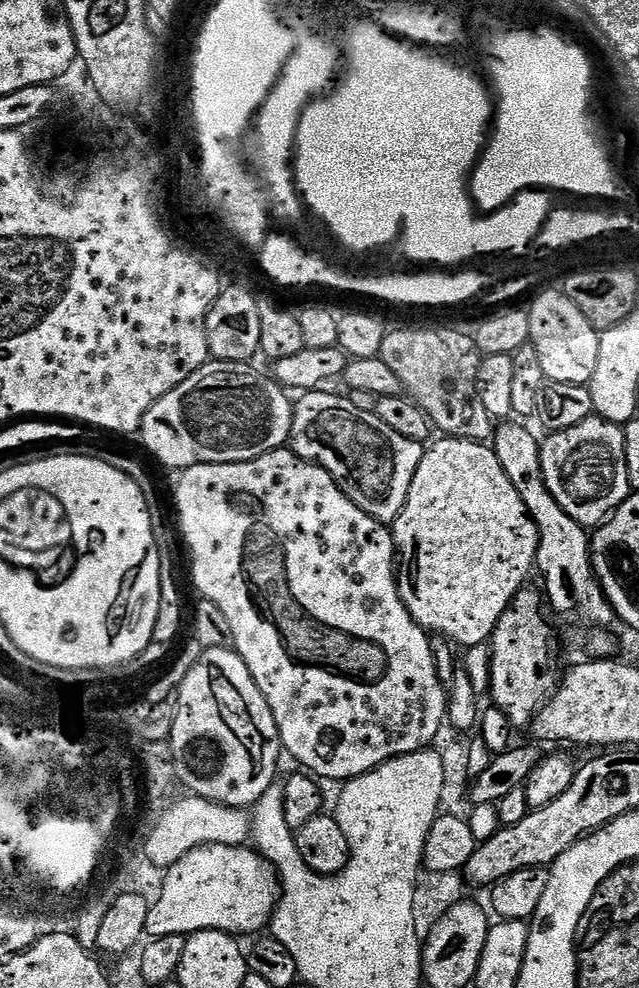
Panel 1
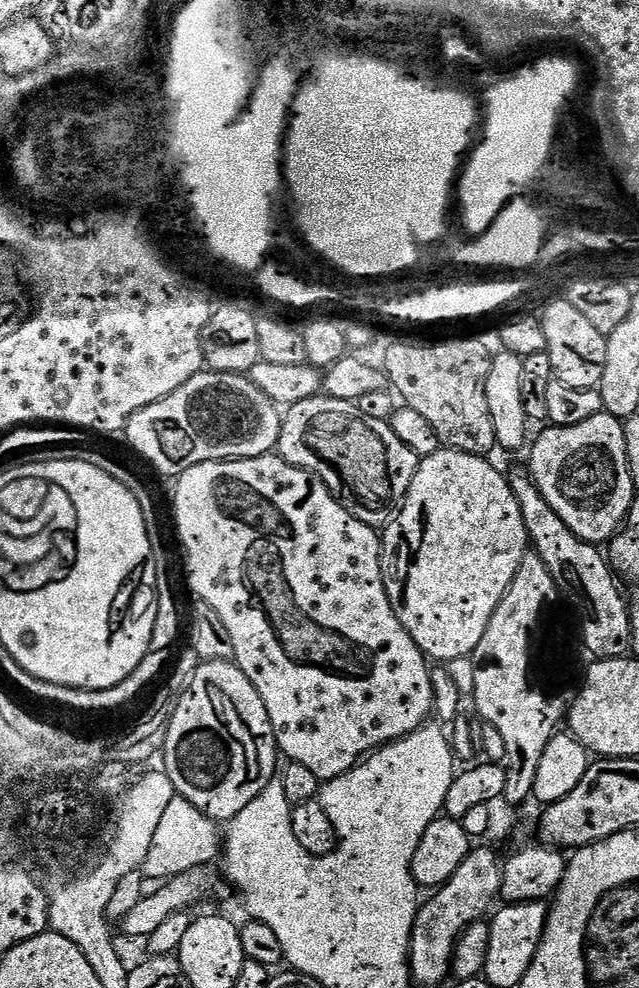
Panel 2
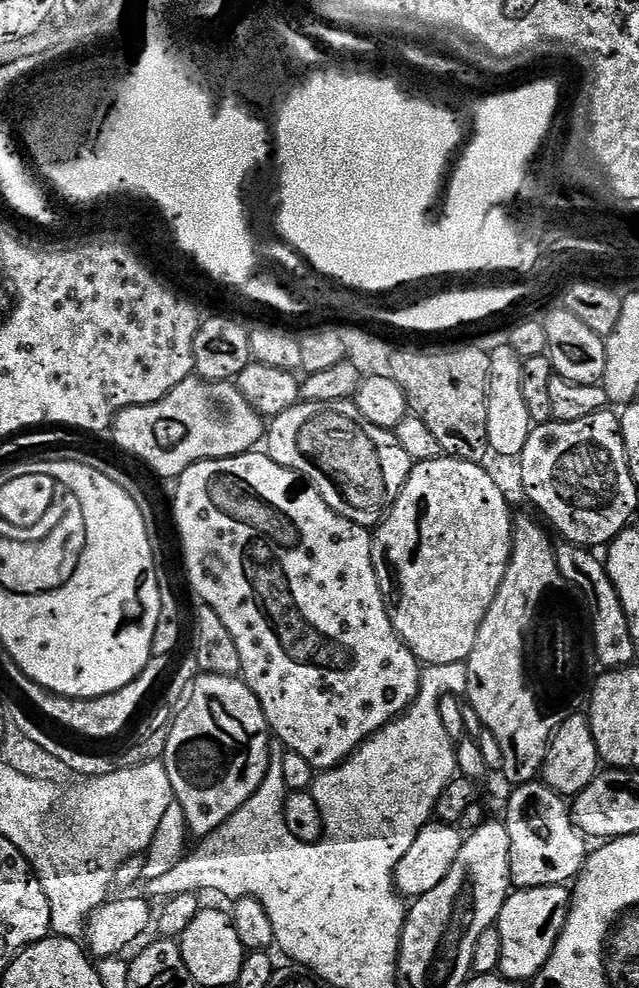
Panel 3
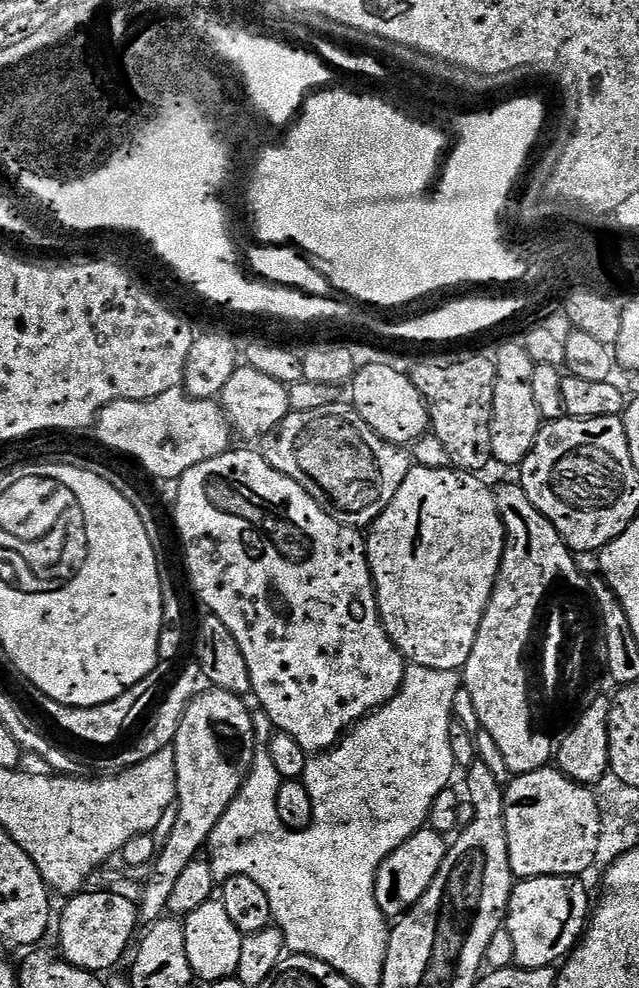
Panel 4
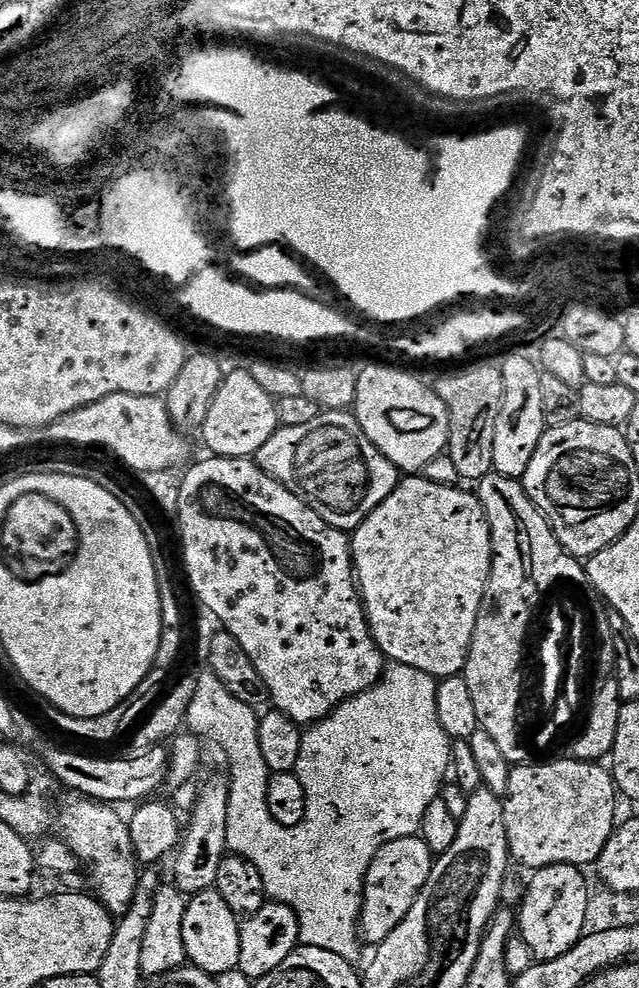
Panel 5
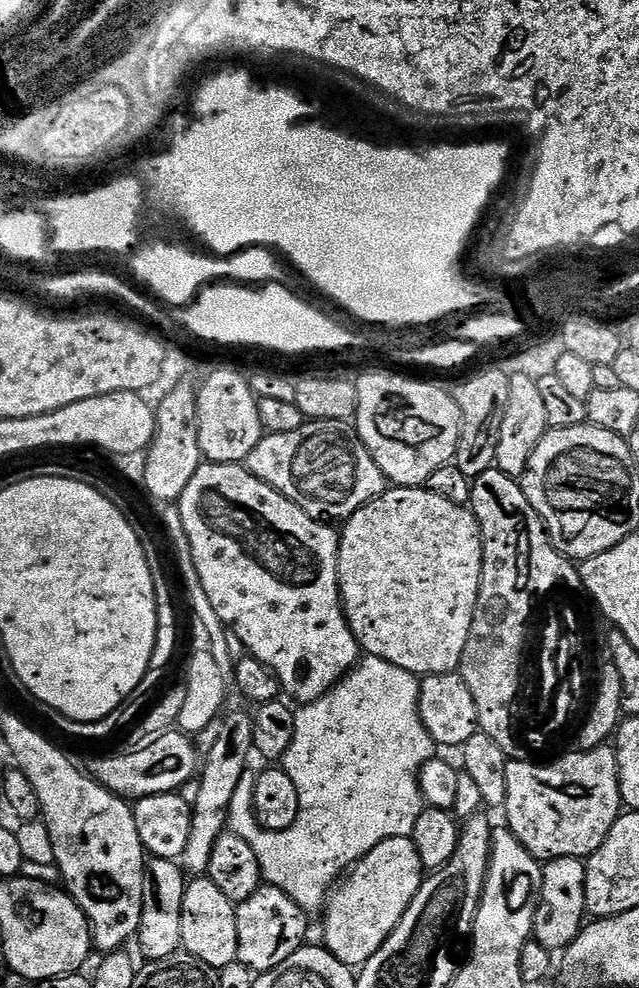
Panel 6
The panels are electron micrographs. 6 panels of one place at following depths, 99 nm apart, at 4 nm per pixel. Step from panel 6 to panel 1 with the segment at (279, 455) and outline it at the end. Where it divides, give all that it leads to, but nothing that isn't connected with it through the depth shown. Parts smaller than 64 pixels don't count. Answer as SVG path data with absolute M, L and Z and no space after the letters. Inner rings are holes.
M328 390L305 392L295 401L290 437L291 451L303 460L325 468L335 478L346 498L354 502L354 506L366 510L370 518L390 526L406 506L414 474L426 451L425 445L418 440L402 438L402 434L390 430L390 426L386 426L386 422L382 422L382 418L378 418L375 411L358 410L358 406L354 406L354 402L350 402L347 395L335 396L332 392L324 391Z

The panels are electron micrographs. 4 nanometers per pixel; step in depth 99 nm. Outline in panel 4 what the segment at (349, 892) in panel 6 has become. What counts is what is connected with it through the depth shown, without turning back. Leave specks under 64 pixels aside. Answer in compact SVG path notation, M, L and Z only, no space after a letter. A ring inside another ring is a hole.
M425 826L402 842L402 846L398 846L398 850L394 850L394 854L382 862L376 875L374 894L384 916L399 918L417 904L422 894L426 894L430 882L434 882L449 847L449 841L441 833Z

